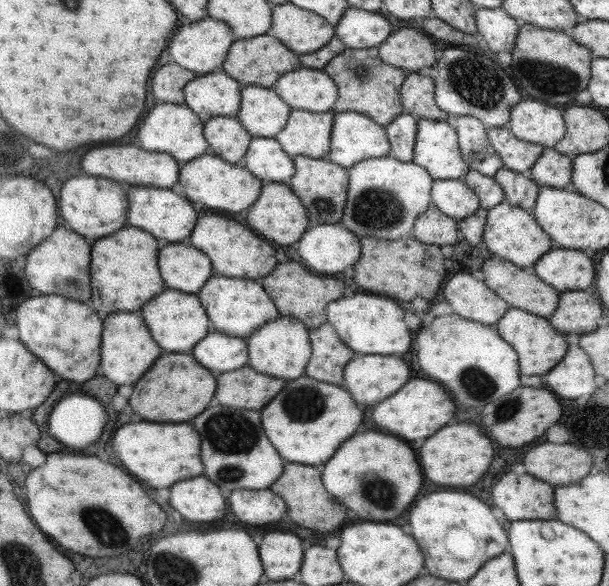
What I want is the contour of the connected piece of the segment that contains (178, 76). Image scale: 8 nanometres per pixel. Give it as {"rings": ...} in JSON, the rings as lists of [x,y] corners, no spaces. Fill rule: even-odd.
{"rings":[[[165,64],[151,76],[151,94],[163,102],[183,105],[183,87],[196,76],[177,64]]]}

